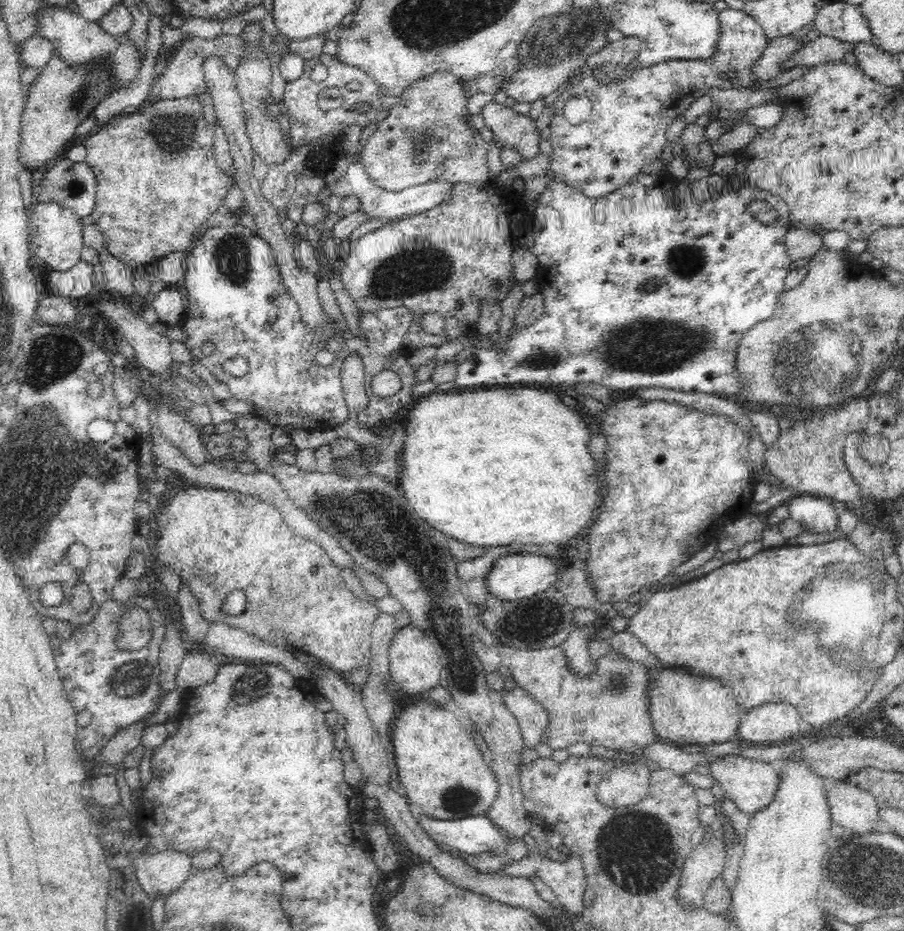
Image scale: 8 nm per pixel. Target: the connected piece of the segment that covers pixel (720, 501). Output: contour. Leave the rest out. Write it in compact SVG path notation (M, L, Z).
M628 398L622 401L614 401L611 404L608 404L608 408L606 412L604 412L602 416L602 432L606 434L606 442L607 448L605 452L605 460L603 464L603 470L606 470L604 474L601 474L603 486L606 486L606 492L602 492L602 494L606 494L604 496L604 500L602 500L602 506L600 506L600 516L595 516L596 520L589 525L589 532L586 533L588 542L589 542L589 552L587 555L586 569L588 569L588 581L590 581L590 587L594 588L596 591L596 597L600 602L611 602L616 604L617 602L625 603L625 600L634 594L634 592L648 592L652 588L657 588L660 580L664 578L664 576L668 576L670 572L672 572L677 566L680 564L684 564L689 558L692 558L696 552L700 549L707 546L707 544L715 537L716 531L722 527L728 520L735 520L736 518L748 512L750 504L753 502L753 493L755 490L754 484L752 484L751 472L752 472L752 460L749 452L749 439L745 437L745 434L741 431L741 428L737 425L735 418L730 418L729 416L718 416L717 414L704 414L700 410L694 410L687 406L682 406L678 403L671 402L662 402L662 401L647 401L640 400L638 398Z

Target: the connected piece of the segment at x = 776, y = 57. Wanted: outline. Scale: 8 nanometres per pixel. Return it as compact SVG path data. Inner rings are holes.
M791 35L770 38L766 42L764 54L754 62L754 66L750 70L754 73L754 78L752 78L748 88L757 89L754 84L760 84L763 80L770 80L770 78L776 77L780 71L784 72L785 62L804 44L806 41L796 39Z

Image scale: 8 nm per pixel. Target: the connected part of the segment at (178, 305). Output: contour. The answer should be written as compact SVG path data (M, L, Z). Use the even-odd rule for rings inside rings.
M174 287L162 288L158 294L152 296L149 305L156 310L159 321L167 326L184 322L187 306L182 294Z

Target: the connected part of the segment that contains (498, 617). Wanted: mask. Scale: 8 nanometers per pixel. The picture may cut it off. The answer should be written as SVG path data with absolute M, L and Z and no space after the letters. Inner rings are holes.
M550 588L538 595L510 602L488 596L480 619L498 644L519 650L539 650L560 647L566 641L574 623L572 616L574 609L575 607L557 588Z

